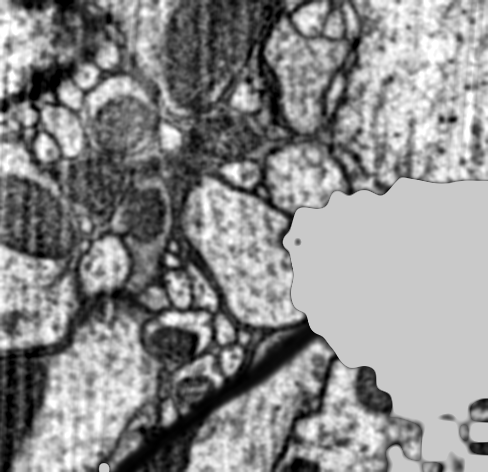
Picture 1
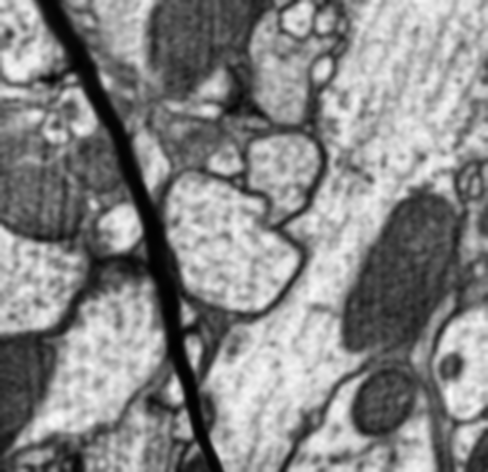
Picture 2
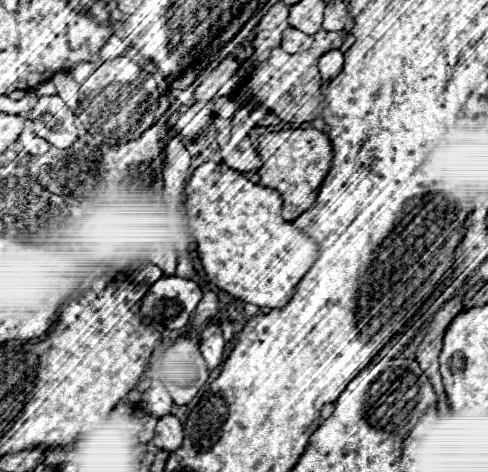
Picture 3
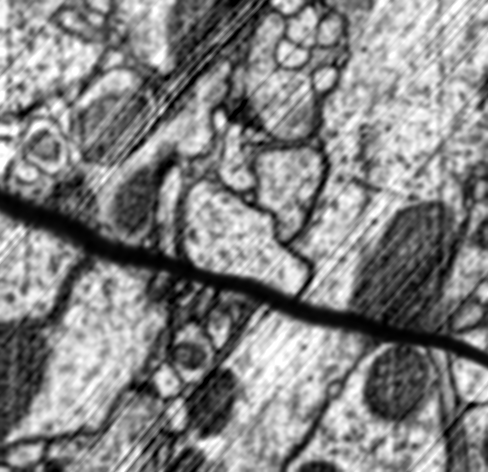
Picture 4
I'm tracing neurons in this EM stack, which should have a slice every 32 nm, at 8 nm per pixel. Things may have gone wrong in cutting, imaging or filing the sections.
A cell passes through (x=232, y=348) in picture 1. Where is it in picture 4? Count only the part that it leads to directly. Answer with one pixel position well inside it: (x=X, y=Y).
(x=219, y=326)

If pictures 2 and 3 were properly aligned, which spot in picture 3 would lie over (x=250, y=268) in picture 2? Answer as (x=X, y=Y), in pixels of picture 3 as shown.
(x=267, y=261)

